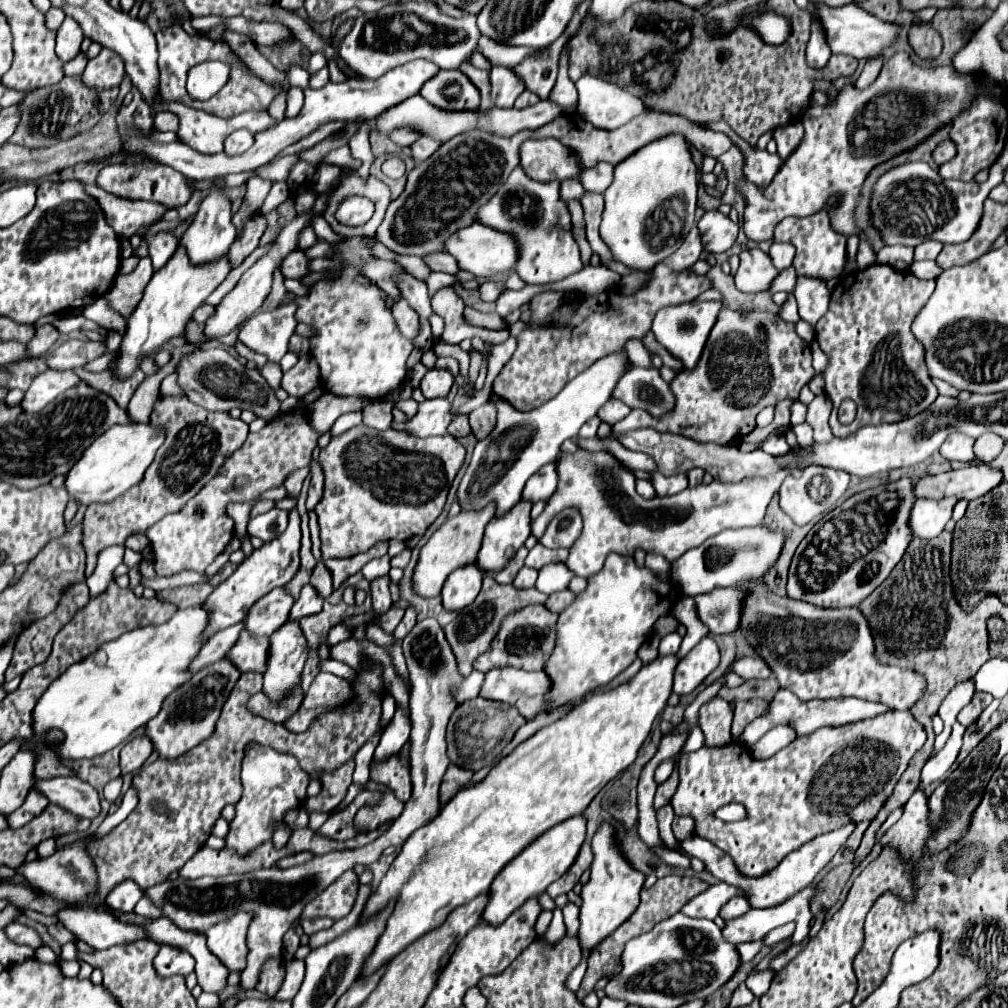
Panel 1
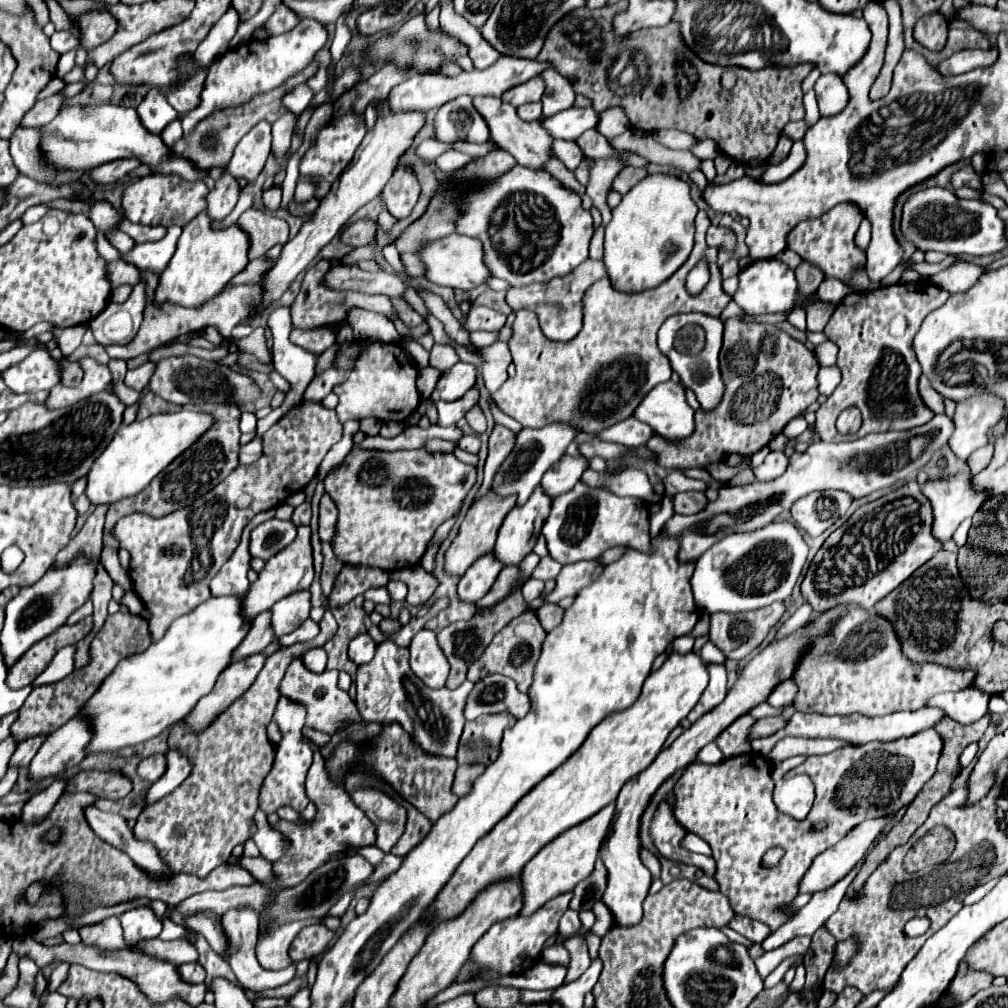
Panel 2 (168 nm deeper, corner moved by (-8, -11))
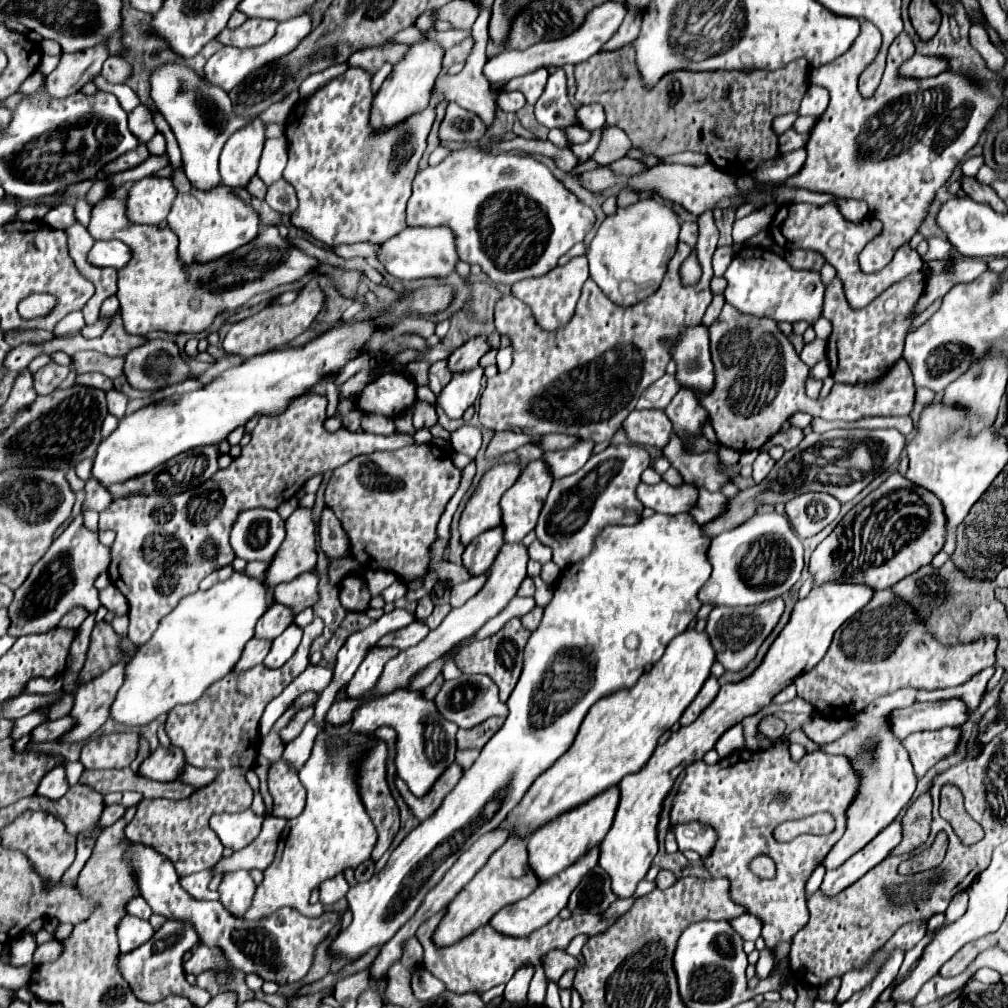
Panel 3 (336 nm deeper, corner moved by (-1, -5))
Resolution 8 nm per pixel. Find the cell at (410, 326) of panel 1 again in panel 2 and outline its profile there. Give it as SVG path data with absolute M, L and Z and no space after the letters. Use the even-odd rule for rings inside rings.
M319 260L313 268L307 270L305 280L301 284L301 292L297 296L297 300L291 306L291 316L293 316L293 328L301 328L301 330L313 330L313 328L321 328L327 324L335 324L335 322L343 322L347 318L347 312L351 308L361 308L361 310L373 310L385 316L395 318L395 310L389 302L387 296L369 296L363 292L349 292L349 290L331 290L323 284L325 274L329 272L331 262L329 260Z

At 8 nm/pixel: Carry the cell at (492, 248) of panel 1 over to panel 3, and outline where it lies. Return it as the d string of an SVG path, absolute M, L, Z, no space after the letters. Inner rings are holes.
M404 228L400 234L382 242L378 252L384 268L400 280L420 280L420 278L446 278L456 270L460 256L456 254L454 234L448 228Z

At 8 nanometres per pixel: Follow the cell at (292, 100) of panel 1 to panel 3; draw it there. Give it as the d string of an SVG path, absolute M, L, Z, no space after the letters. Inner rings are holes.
M284 136L279 138L268 138L262 150L258 176L264 180L266 186L274 184L282 178L282 170L288 161L288 142Z

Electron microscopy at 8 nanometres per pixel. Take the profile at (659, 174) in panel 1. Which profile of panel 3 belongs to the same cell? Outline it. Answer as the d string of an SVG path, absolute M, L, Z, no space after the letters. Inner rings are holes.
M642 198L632 206L618 208L596 230L594 240L586 252L590 262L590 278L600 290L620 306L630 306L650 296L662 282L666 266L676 252L680 234L680 218L674 208L654 200Z

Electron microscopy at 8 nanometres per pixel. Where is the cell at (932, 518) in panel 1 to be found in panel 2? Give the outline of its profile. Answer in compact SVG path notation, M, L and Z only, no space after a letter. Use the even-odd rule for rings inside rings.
M953 474L953 476L943 476L943 478L929 478L921 486L921 492L931 500L933 514L935 514L933 532L935 532L935 538L939 538L941 542L951 540L951 536L957 530L957 526L965 518L971 518L983 506L983 502L991 498L991 492L977 490L973 486L973 476L969 476L969 474Z

